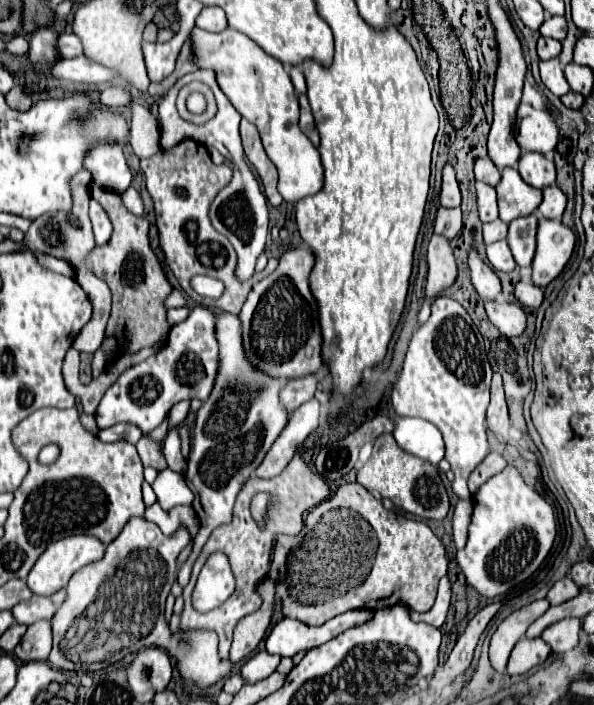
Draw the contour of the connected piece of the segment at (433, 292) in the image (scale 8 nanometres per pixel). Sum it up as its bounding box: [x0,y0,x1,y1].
[426,234,456,298]

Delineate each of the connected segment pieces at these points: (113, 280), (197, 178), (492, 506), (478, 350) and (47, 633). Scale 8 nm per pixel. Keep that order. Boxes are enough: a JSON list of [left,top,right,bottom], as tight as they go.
[[86,184,172,362],[140,140,252,314],[456,466,556,598],[390,296,492,498],[14,620,52,662]]

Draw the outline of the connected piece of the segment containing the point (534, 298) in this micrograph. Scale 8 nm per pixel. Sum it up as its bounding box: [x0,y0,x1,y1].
[514,282,544,308]

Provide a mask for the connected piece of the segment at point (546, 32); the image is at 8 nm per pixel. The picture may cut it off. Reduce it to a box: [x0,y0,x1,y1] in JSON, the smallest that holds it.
[540,16,566,42]

